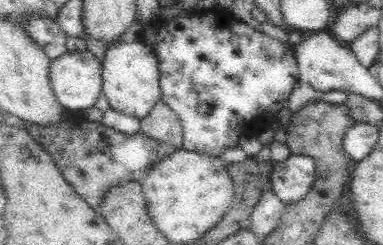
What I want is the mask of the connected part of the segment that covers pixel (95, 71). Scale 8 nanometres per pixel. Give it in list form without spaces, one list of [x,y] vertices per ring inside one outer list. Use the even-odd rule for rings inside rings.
[[[67,51],[51,61],[50,86],[67,110],[92,107],[102,93],[101,63],[90,51]]]

